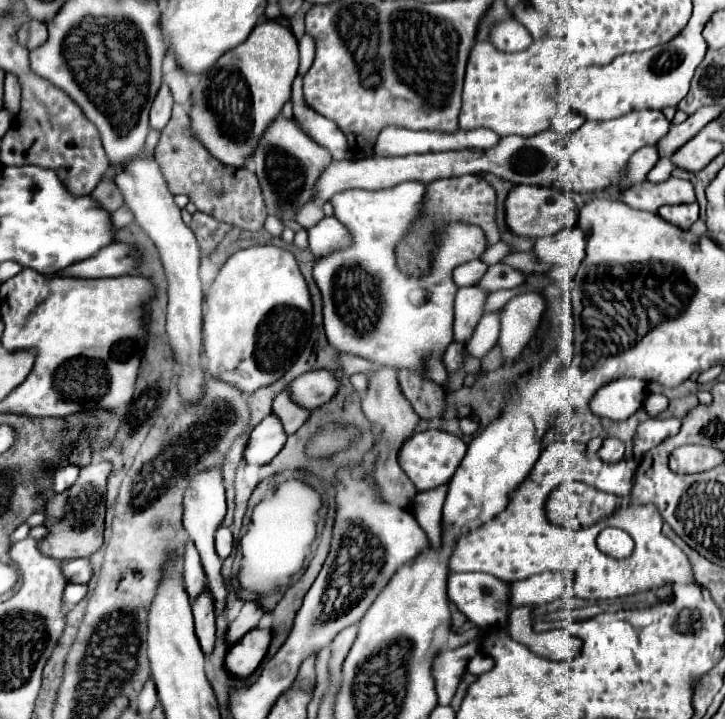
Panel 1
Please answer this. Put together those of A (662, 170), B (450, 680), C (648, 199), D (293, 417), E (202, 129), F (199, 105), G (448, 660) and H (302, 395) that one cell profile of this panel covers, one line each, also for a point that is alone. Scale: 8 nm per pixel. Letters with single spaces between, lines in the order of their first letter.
A
B G
C
D
E F
H

